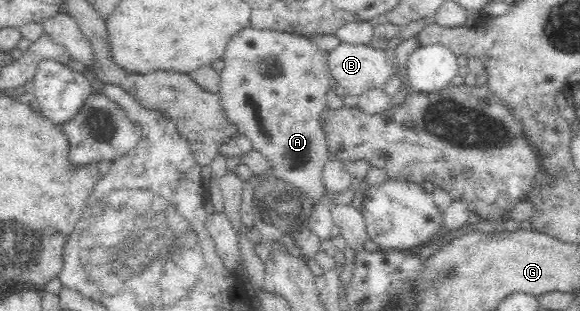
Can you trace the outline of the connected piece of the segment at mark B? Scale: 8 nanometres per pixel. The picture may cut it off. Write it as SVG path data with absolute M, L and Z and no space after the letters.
M341 42L327 51L327 69L347 96L361 96L372 88L383 90L391 68L385 52L368 44Z

